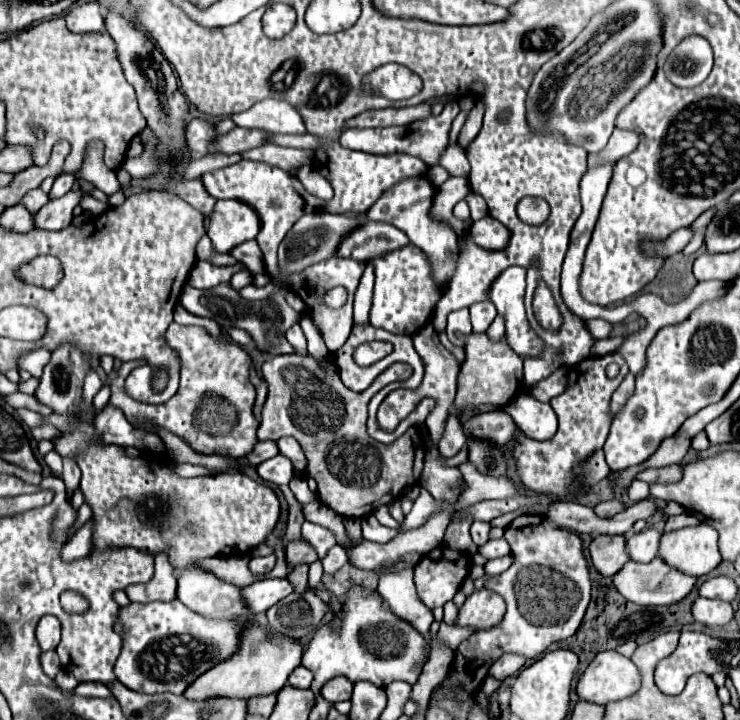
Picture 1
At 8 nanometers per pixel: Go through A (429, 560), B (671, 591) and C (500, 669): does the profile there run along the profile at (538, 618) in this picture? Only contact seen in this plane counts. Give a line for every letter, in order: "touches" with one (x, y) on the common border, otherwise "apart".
A: apart
B: apart
C: touches (505, 654)

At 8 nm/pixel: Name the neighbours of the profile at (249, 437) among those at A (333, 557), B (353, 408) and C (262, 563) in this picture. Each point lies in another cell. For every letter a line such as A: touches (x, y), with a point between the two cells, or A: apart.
A: apart
B: touches (257, 428)
C: apart

